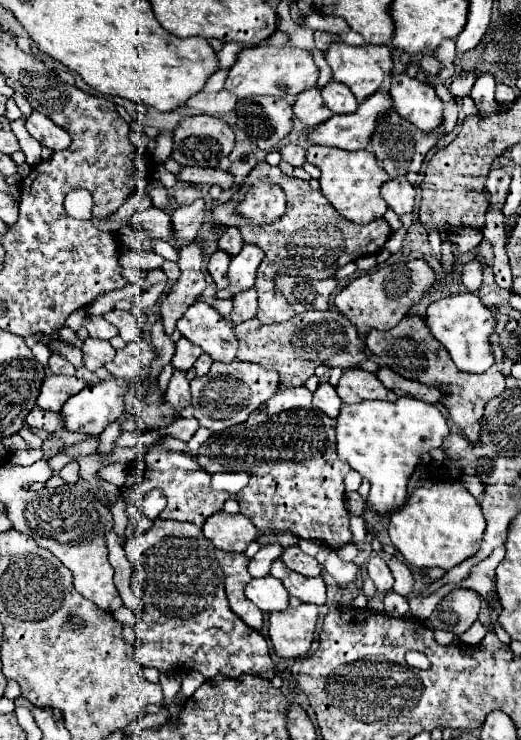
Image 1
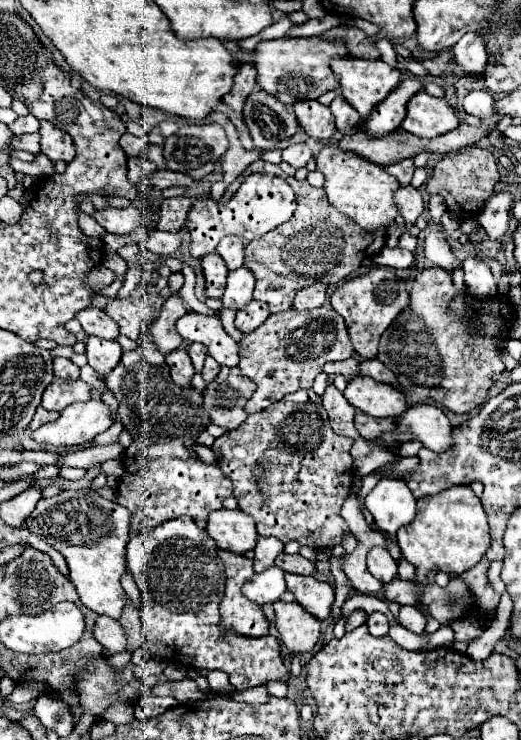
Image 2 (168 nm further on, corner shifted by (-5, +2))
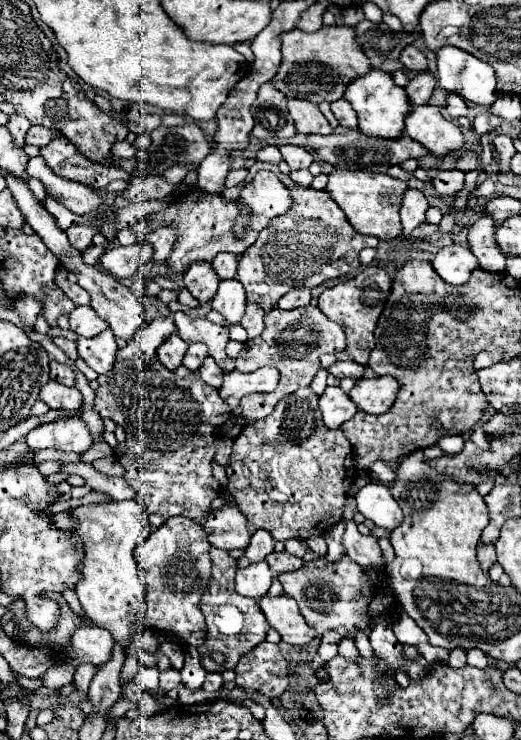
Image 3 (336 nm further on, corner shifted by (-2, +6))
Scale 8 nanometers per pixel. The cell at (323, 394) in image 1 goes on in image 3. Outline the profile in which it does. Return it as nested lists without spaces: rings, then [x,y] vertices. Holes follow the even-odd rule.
[[[328,387],[320,395],[320,411],[324,417],[324,425],[330,429],[336,429],[344,421],[352,419],[358,407],[350,401],[350,397],[340,387]]]

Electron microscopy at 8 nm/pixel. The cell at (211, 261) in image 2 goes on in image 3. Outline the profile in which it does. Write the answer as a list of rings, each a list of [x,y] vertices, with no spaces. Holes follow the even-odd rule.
[[[196,261],[186,273],[184,273],[184,287],[200,301],[208,303],[216,289],[218,289],[218,277],[214,277],[214,269],[206,261]]]

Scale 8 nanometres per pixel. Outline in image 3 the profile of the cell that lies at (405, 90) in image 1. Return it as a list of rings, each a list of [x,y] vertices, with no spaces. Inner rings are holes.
[[[432,105],[414,107],[414,113],[406,117],[406,133],[436,159],[444,159],[466,143],[458,125],[446,121],[440,109]]]

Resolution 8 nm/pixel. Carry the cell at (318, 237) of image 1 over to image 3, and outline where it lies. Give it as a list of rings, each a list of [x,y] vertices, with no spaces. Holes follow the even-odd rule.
[[[276,173],[276,175],[284,183],[284,187],[290,191],[292,205],[290,205],[290,209],[284,215],[274,217],[274,221],[270,221],[268,227],[260,231],[256,243],[240,257],[240,261],[238,261],[238,275],[236,275],[236,279],[246,289],[246,301],[260,305],[264,311],[274,309],[276,301],[286,291],[290,291],[294,287],[308,287],[308,289],[312,289],[312,287],[322,285],[324,281],[338,279],[342,275],[348,275],[348,273],[356,271],[360,267],[358,253],[364,247],[376,247],[378,245],[376,237],[360,235],[360,233],[354,231],[354,227],[348,223],[344,211],[338,207],[338,203],[326,191],[316,191],[312,187],[300,187],[288,175],[282,175],[282,173]]]

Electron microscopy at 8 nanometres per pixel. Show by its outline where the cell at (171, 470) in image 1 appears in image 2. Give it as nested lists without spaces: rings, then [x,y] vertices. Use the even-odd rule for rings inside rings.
[[[145,337],[139,339],[133,351],[123,351],[119,365],[111,373],[107,373],[105,385],[119,399],[117,417],[125,425],[125,429],[133,435],[133,447],[137,451],[135,463],[139,465],[139,469],[133,473],[125,473],[121,477],[121,485],[117,487],[119,503],[131,511],[131,535],[145,533],[147,529],[181,515],[191,517],[197,523],[197,527],[205,527],[209,513],[221,509],[223,501],[229,495],[233,495],[233,485],[221,473],[221,469],[217,469],[215,465],[205,465],[193,451],[197,433],[211,423],[209,417],[205,417],[205,411],[201,409],[201,393],[173,385],[169,365],[165,363],[165,355],[161,355],[157,345],[153,345],[153,341]]]

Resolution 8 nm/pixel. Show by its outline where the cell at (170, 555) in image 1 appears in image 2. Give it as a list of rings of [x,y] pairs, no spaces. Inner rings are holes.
[[[177,517],[165,521],[151,529],[149,533],[139,533],[127,543],[127,567],[133,571],[135,581],[141,593],[141,613],[143,613],[143,645],[133,653],[137,657],[137,665],[143,659],[159,657],[163,661],[181,663],[189,669],[209,671],[221,669],[229,675],[231,685],[237,691],[263,685],[267,681],[287,681],[289,673],[279,655],[277,637],[245,637],[221,627],[219,603],[225,597],[225,567],[217,555],[215,541],[207,535],[205,529],[199,529],[189,517]]]

